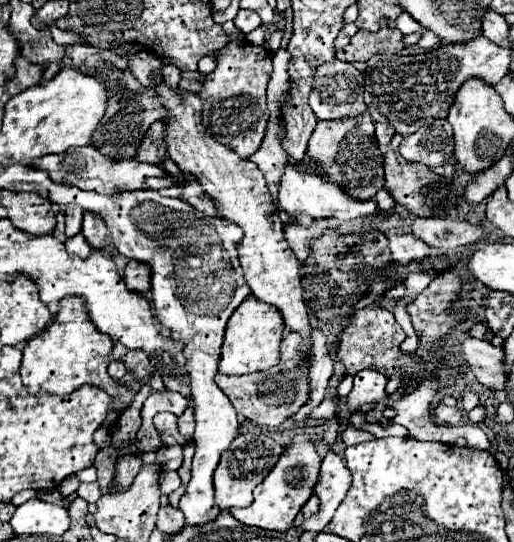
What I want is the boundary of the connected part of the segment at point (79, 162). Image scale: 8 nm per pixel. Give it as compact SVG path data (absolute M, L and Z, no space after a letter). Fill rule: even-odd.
M81 146L77 150L67 150L63 154L49 154L45 158L37 158L29 166L37 166L49 172L53 182L65 182L69 186L77 186L81 190L101 190L101 194L115 194L117 190L139 190L147 188L145 178L161 176L165 170L157 164L143 164L143 162L111 162L103 154L99 154L93 146Z

